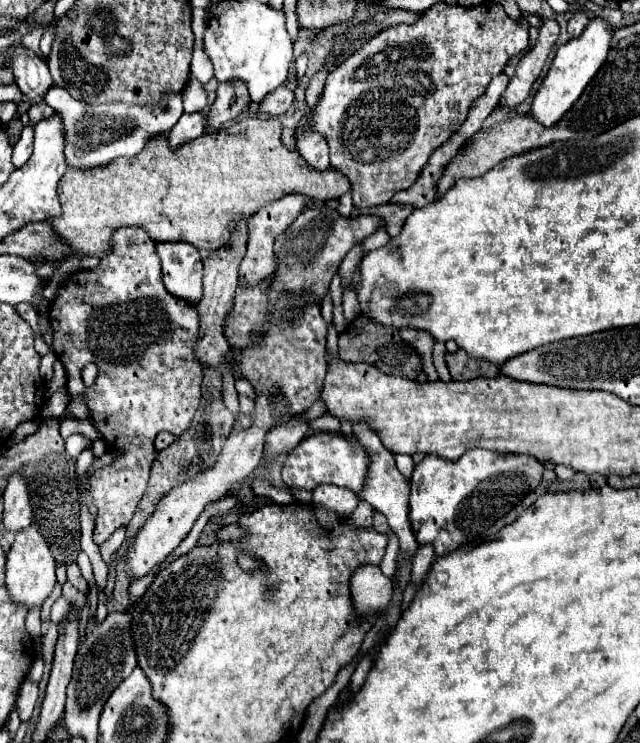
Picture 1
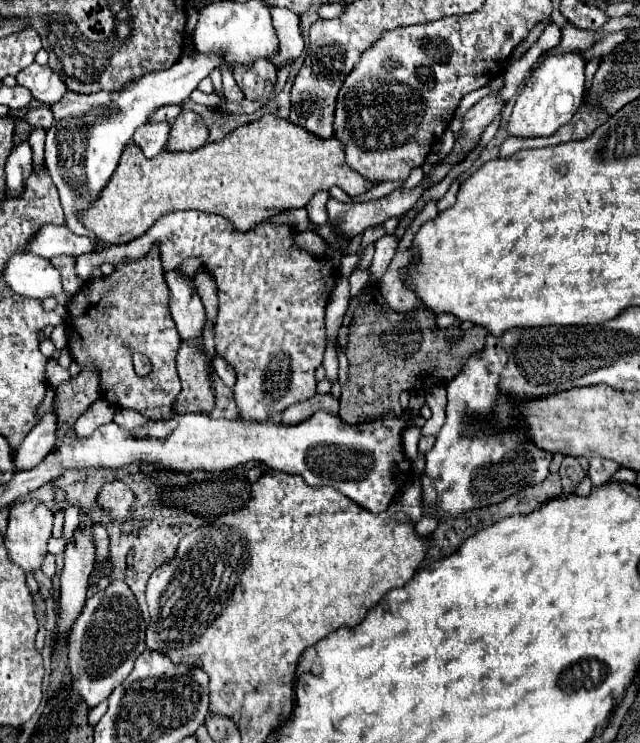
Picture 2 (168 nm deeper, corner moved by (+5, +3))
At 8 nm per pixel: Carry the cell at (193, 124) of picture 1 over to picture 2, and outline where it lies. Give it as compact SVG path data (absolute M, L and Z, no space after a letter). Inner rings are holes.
M170 123L142 125L134 133L134 143L142 149L148 159L152 159L164 151L162 145L166 143L166 133L170 133Z

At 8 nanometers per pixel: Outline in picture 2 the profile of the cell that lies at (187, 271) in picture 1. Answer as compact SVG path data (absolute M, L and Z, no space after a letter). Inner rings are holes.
M178 271L164 273L164 279L170 289L170 311L180 339L188 343L198 341L206 323L206 313L198 293L194 291L194 281L180 275Z

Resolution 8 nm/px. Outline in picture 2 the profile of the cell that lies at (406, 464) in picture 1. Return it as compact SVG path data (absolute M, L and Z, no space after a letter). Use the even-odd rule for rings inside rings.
M410 427L404 433L404 449L406 455L410 455L412 459L418 455L418 441L420 441L420 427Z

